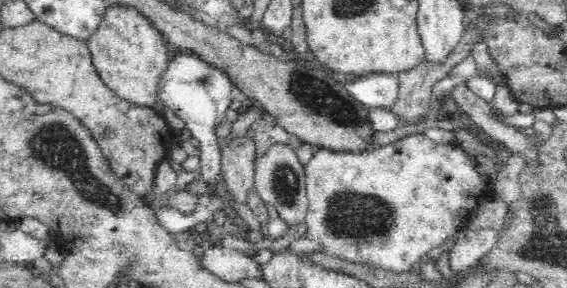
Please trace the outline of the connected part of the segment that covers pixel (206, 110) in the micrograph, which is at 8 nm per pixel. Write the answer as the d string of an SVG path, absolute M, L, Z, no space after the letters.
M177 56L175 62L166 65L161 80L158 81L158 95L163 104L185 121L186 128L201 144L200 159L202 163L201 176L208 186L217 187L222 177L222 152L218 146L215 126L226 120L225 111L231 102L231 77L227 71L207 66L207 61L197 60L195 56Z

